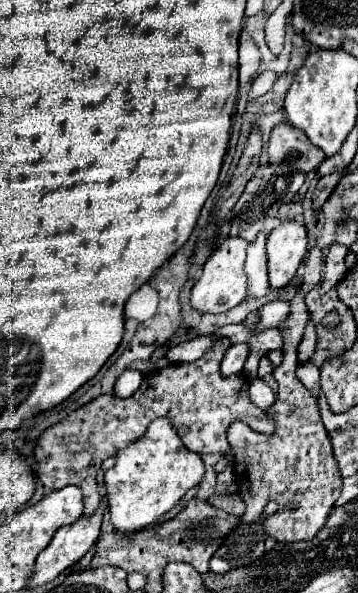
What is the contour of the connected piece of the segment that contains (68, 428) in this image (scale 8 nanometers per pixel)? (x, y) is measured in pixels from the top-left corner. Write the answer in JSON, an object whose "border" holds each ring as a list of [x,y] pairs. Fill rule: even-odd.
{"border":[[[218,343],[194,363],[172,363],[164,369],[148,373],[142,379],[140,389],[128,399],[120,399],[116,395],[100,395],[66,415],[54,427],[46,429],[34,449],[38,479],[42,485],[50,491],[62,489],[66,485],[78,485],[84,493],[84,515],[92,515],[102,499],[96,485],[96,473],[100,471],[102,461],[114,457],[120,449],[136,441],[156,417],[168,417],[176,427],[184,447],[198,455],[224,455],[228,451],[226,431],[234,421],[244,421],[259,433],[274,433],[274,421],[248,397],[248,379],[242,373],[234,373],[230,377],[220,373],[220,361],[226,349],[228,345]]]}

